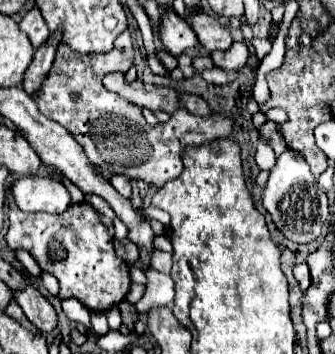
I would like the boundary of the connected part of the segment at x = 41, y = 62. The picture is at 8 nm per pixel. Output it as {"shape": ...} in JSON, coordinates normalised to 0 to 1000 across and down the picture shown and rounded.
{"shape":[[[143,107],[137,124],[125,136],[113,136],[101,147],[101,169],[90,175],[78,209],[72,209],[72,226],[66,226],[66,249],[72,260],[90,266],[90,277],[101,277],[125,243],[125,232],[137,226],[149,192],[155,192],[155,175],[161,175],[161,153],[167,153],[167,107]]]}

